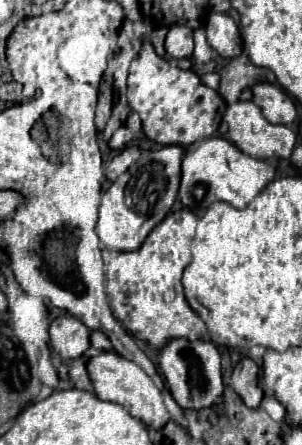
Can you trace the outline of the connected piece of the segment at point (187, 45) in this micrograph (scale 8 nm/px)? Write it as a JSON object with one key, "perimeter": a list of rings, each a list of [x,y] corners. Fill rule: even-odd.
{"perimeter":[[[174,24],[166,36],[166,54],[172,58],[190,58],[194,52],[192,30],[184,24]]]}

